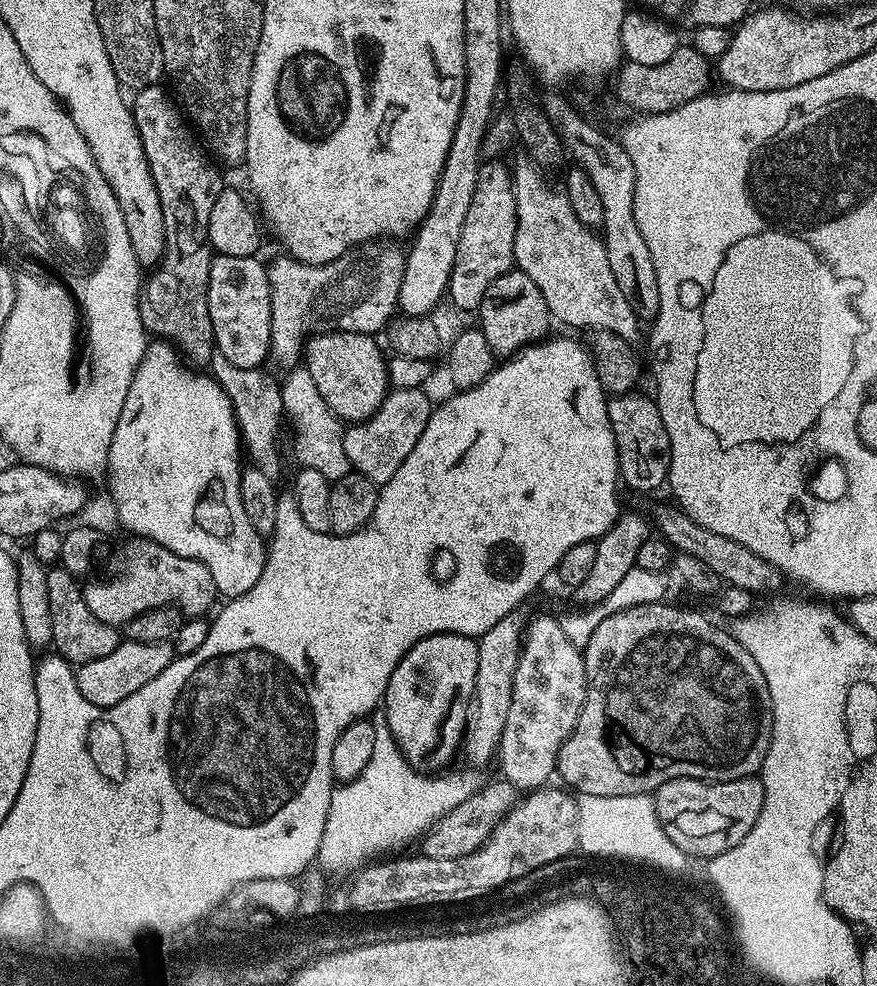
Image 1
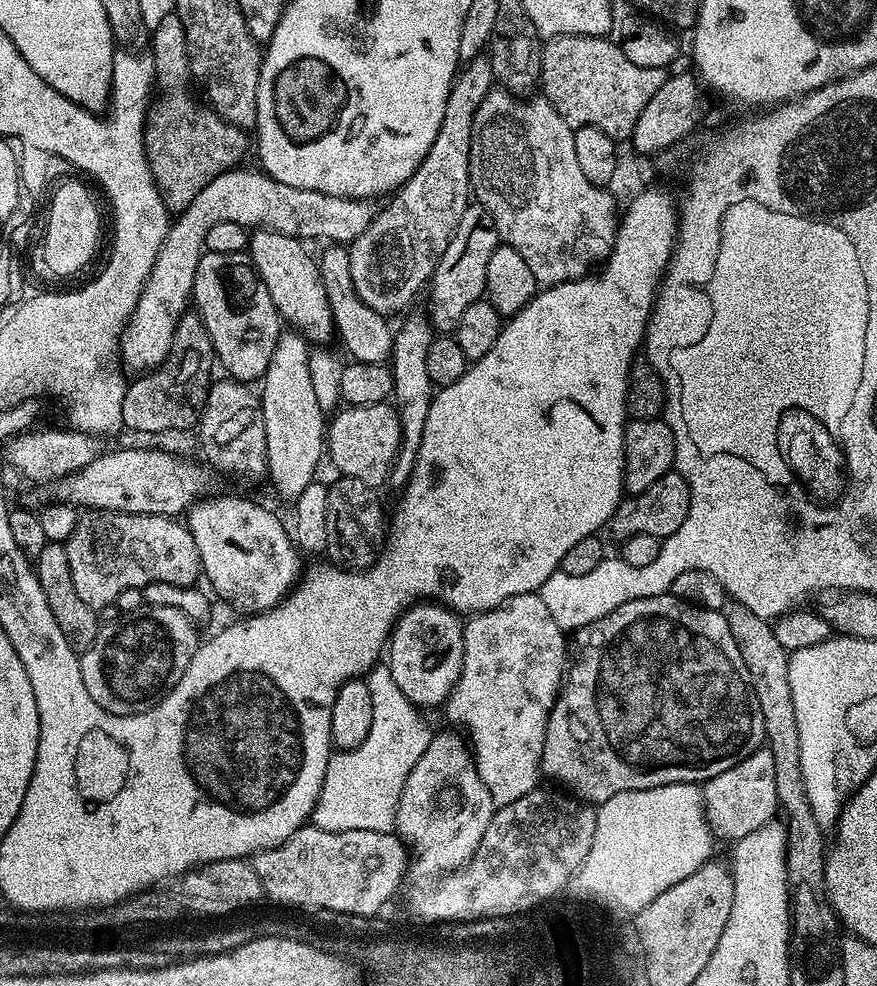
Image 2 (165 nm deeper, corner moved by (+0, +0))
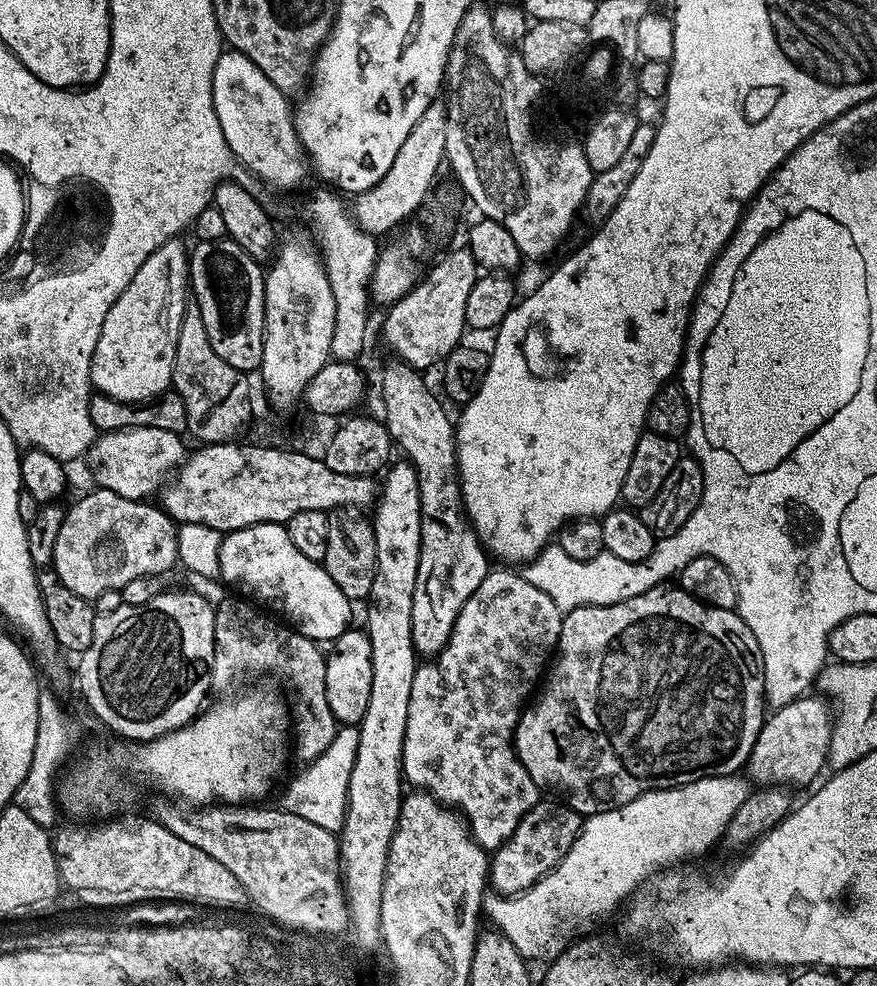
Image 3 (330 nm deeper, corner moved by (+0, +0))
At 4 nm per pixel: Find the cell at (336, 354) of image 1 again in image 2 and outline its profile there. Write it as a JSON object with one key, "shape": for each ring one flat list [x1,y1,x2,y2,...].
{"shape":[[262,228,249,235,246,252,266,290,270,290,270,298,281,317,287,323,289,320,292,323,289,325,299,332,309,345,324,346,331,336,333,339,337,331,336,323,332,320,332,306,326,294,326,286,322,282,317,257,312,257,304,248,307,248,305,241,297,237]]}

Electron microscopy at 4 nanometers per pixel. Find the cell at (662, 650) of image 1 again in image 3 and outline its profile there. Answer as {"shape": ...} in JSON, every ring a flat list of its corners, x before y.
{"shape":[[679,586,667,588,651,588,646,590,646,594,638,594,638,598,626,598,626,602,614,602,610,606,582,606,563,613,554,659,543,677,540,697,538,692,520,713,520,720,516,723,516,757,522,766,526,766,526,774,530,774,530,778,534,778,534,782,545,793,563,798,568,807,580,813,581,817,587,818,618,806,626,806,633,796,641,796,650,790,693,784,698,778,739,773,747,765,750,750,754,750,754,742,760,727,764,725,764,664,760,660,760,647,750,626,746,626,740,613,733,609,710,608]]}

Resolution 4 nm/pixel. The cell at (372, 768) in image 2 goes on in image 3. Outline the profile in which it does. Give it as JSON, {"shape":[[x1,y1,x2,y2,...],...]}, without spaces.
{"shape":[[344,726,336,731,334,742,330,742,318,758,301,767,304,769,285,786,278,800,279,807,290,814,298,814,298,818,306,818,306,822,314,822,314,826,322,826,322,830,339,833,348,809,350,770,354,770,354,758,358,754,359,733,356,726]]}

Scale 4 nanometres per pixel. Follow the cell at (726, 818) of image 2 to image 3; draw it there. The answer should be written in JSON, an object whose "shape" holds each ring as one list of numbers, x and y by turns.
{"shape":[[805,694,775,709,760,727,754,750,750,750,746,776,756,786,808,784,828,764,828,747,834,713,827,699]]}

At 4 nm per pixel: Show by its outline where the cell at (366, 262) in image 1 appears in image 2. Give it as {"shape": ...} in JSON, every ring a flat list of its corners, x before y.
{"shape":[[481,54,473,58,473,60,467,61,459,69,458,75,455,80,452,81,452,89,450,90,450,98,446,98,446,114,442,118,442,126,438,130,438,138,434,138,434,146,430,146,430,150,426,154,426,158,422,158,422,162,418,166,418,170,414,170,414,174,406,181,406,183,397,188,392,200,385,208,382,208,375,219,372,220,370,226,366,226,366,230,362,230,362,234,358,234,358,238,353,240,350,247,347,249,347,256,350,258,350,278,352,279,351,291,369,308,370,311,376,312,372,314,379,314,381,317,391,317,391,312,403,313,408,303,415,298,420,292,420,287,427,285,432,279,432,272,436,268,436,263,442,258,442,254,446,250,446,246,450,242,450,238,454,234,454,230,458,226,458,222,462,218,462,214,468,209,470,203,470,197,473,195,472,191,472,179,468,173,468,155,470,154,470,142,472,141,472,115,478,110,480,103,486,98,488,92,493,91,494,81,496,75,492,69,492,59,487,54]]}

